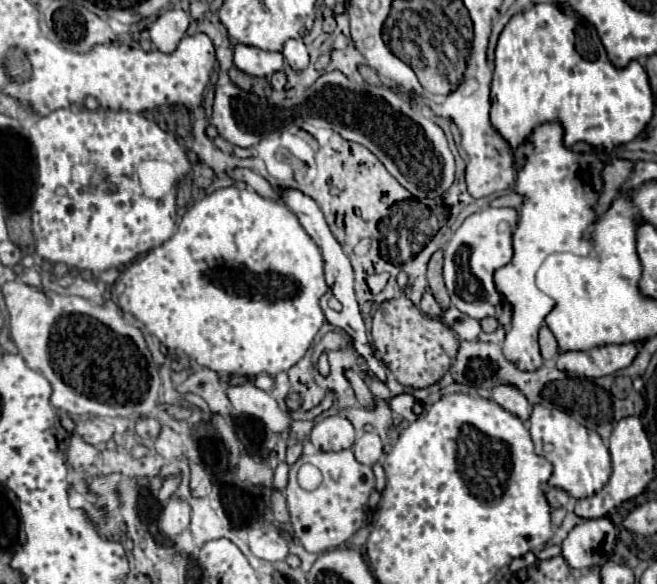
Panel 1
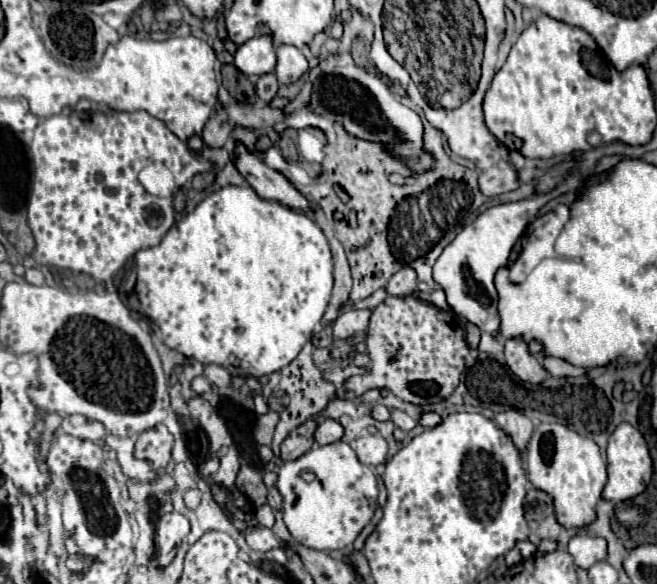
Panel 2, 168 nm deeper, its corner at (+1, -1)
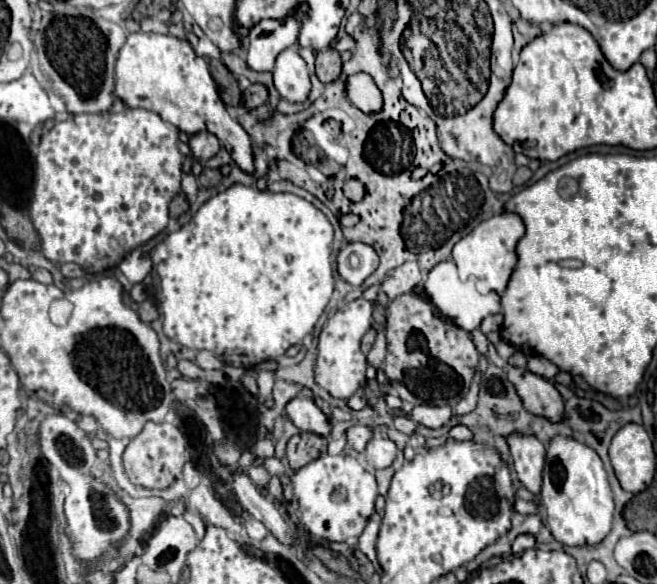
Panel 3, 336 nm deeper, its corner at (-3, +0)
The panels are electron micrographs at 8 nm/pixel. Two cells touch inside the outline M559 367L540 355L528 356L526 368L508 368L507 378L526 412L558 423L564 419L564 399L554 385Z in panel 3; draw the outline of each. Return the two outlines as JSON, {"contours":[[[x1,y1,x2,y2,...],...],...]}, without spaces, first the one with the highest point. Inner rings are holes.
{"contours":[[[530,355,528,356,526,370,532,374,537,374,541,378,546,378,554,382,554,377,559,373,559,367,555,366,553,362,547,360,540,355]],[[508,368,507,378,526,412,558,423,564,419,564,399,554,382,532,374,526,368]]]}

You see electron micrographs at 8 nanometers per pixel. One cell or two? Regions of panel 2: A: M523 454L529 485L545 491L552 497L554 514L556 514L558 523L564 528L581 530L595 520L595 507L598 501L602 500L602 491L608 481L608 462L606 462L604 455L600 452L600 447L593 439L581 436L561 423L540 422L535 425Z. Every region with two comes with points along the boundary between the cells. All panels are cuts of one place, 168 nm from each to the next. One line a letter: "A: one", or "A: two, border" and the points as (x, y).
A: one

